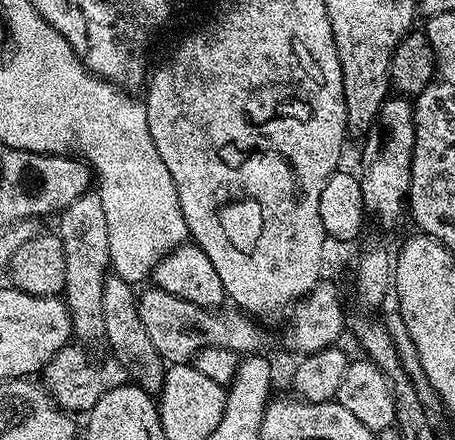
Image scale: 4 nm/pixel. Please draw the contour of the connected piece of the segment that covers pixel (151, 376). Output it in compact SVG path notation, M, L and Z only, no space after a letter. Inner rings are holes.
M115 274L106 276L105 288L102 290L102 315L105 319L106 344L113 348L109 349L116 359L122 361L130 369L135 383L147 392L156 394L164 384L166 364L161 359L158 350L154 348L154 343L146 332L146 326L142 324L137 297L133 285L127 284L121 276Z

